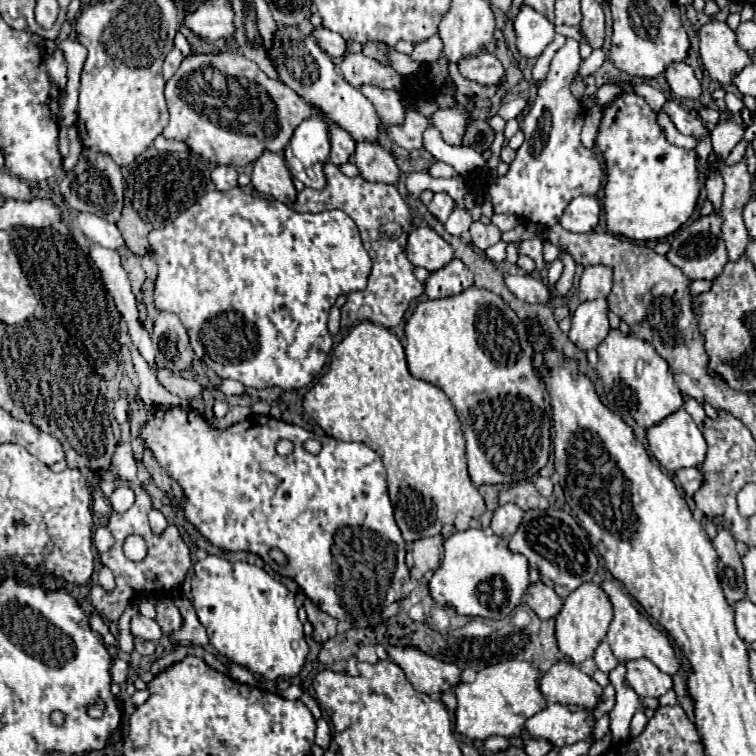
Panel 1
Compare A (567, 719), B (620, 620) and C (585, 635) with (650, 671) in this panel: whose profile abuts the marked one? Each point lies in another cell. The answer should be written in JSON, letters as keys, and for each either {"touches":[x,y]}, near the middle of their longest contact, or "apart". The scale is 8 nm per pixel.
{"A":"apart","B":{"touches":[651,661]},"C":"apart"}

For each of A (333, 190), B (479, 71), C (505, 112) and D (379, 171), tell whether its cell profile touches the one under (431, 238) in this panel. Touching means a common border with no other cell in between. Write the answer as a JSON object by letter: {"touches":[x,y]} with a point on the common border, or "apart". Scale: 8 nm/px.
{"A":{"touches":[405,248]},"B":"apart","C":"apart","D":"apart"}

